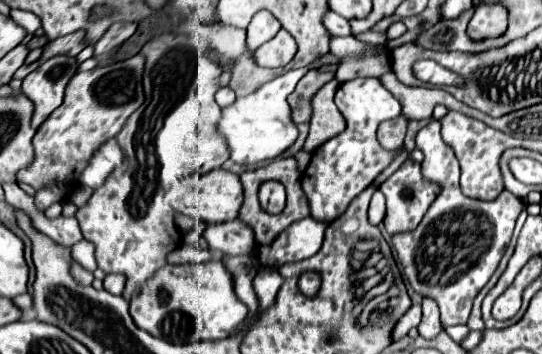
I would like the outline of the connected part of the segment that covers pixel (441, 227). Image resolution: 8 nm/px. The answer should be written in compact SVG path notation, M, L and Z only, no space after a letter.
M430 121L418 131L416 147L424 153L424 179L440 185L440 193L428 207L420 225L414 231L392 235L392 245L412 289L420 297L430 297L438 303L442 327L464 325L470 317L478 291L490 281L506 251L506 245L512 239L518 213L522 211L522 201L510 191L502 191L492 201L466 197L458 185L458 159L452 147L442 141L438 121Z

